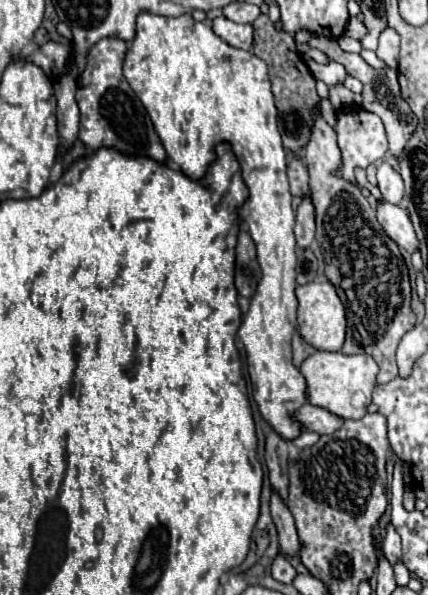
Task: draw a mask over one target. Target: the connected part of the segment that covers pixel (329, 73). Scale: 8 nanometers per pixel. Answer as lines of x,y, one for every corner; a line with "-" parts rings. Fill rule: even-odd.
308,60
306,64
308,68
310,66
312,75
314,75
316,79
324,81
328,87
340,85
340,83
344,83
344,79
346,79
346,71
344,71
344,67
342,67
340,63
334,63
334,61
329,60
326,64
318,64
315,61
311,61
309,64

